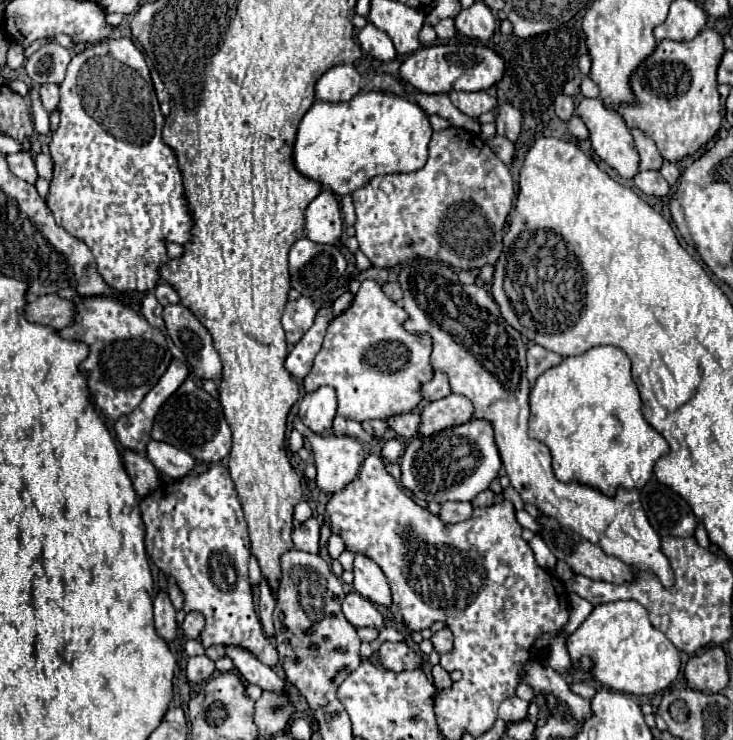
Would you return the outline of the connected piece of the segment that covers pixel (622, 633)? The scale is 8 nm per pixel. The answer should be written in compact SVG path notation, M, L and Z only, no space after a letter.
M613 601L597 605L581 627L569 637L567 651L573 663L583 655L591 657L593 677L601 685L629 695L657 693L669 687L681 669L679 651L659 629L651 625L647 619L647 609L637 601Z

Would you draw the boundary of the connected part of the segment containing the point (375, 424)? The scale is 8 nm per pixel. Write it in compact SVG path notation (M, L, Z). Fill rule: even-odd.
M363 421L361 425L363 425L363 429L365 429L367 433L371 433L375 439L383 437L383 435L387 433L387 429L389 429L385 421Z

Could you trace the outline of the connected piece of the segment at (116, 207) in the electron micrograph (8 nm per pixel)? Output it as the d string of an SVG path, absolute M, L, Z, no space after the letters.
M127 37L103 39L95 45L87 45L71 59L65 81L59 89L61 123L57 131L53 131L49 143L53 179L45 203L59 227L87 243L95 257L99 275L115 293L149 293L161 279L159 269L169 263L167 243L187 245L193 239L193 211L185 195L177 153L165 145L161 137L165 119L159 101L155 99L145 57Z

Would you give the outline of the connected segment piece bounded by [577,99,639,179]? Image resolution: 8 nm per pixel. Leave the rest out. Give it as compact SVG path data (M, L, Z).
M581 99L579 107L577 107L577 113L579 117L583 117L587 129L589 129L589 139L591 139L591 145L595 149L595 153L609 165L613 167L623 179L633 179L637 173L639 173L639 155L635 151L635 145L633 145L633 137L629 135L629 129L625 125L625 121L621 119L619 113L615 111L609 111L603 101L599 99Z

